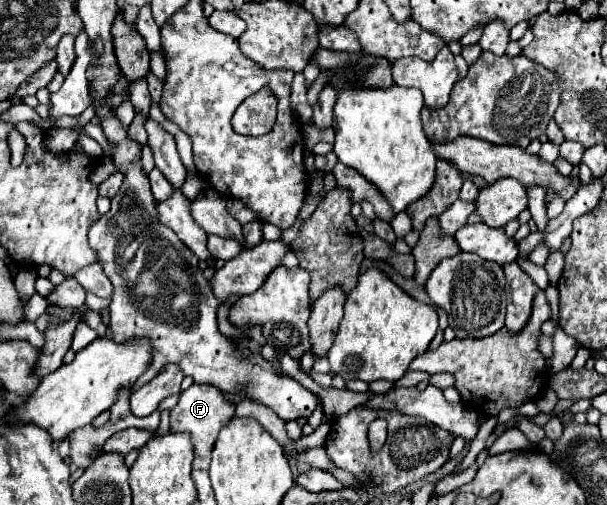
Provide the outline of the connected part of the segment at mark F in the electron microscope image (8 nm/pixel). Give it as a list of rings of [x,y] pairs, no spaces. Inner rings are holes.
[[[193,384],[189,390],[185,390],[171,408],[171,432],[189,432],[193,450],[195,450],[195,468],[207,470],[211,462],[211,450],[219,436],[219,430],[227,424],[229,418],[233,418],[235,404],[227,402],[223,398],[223,392],[217,392],[217,388],[205,388],[205,384]]]

